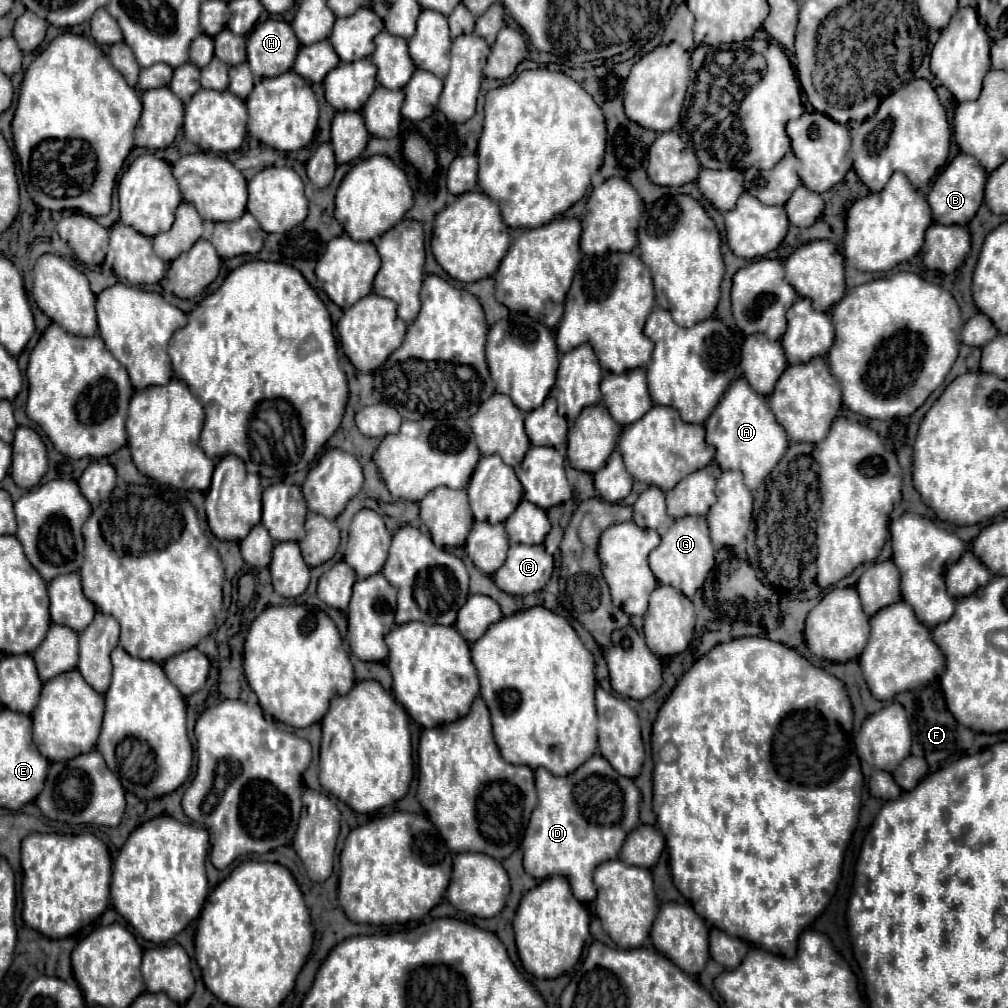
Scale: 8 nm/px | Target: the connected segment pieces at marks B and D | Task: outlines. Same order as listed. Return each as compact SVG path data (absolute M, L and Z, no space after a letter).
M959 153L937 177L937 181L933 183L931 191L929 191L929 207L933 213L933 221L941 223L941 225L967 225L977 209L983 203L983 189L985 189L985 181L987 181L987 173L983 171L983 167L965 153Z
M593 755L567 777L555 777L539 767L535 769L535 785L539 803L525 831L523 867L535 879L547 879L551 875L569 879L573 895L583 903L591 903L597 895L593 871L597 863L617 859L625 837L637 827L641 793L633 779L625 779L613 771L601 755Z

